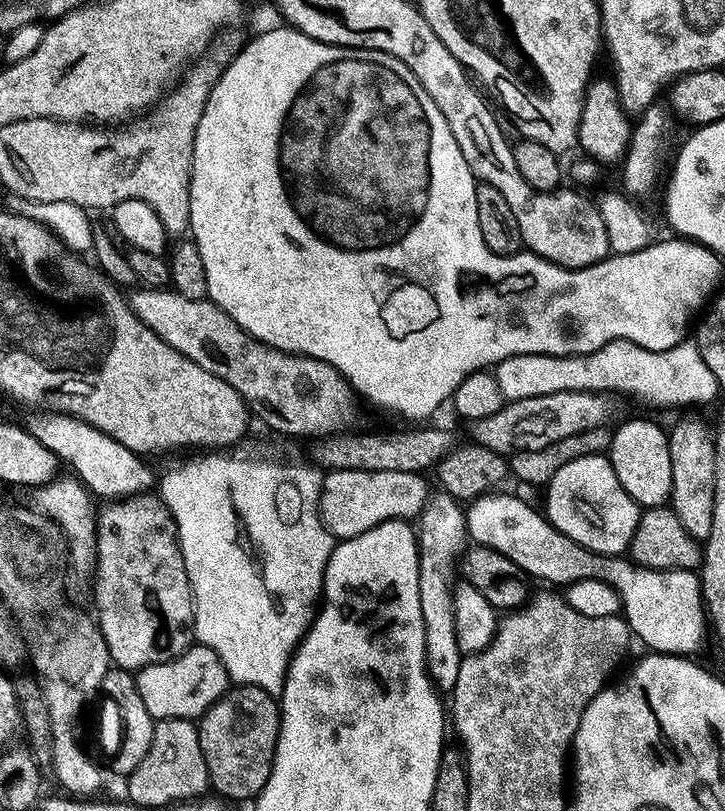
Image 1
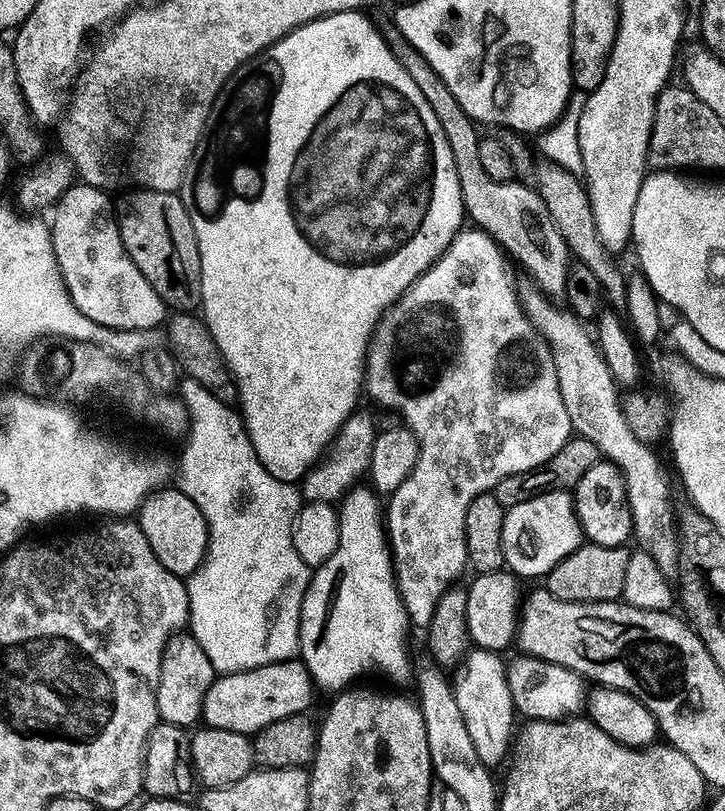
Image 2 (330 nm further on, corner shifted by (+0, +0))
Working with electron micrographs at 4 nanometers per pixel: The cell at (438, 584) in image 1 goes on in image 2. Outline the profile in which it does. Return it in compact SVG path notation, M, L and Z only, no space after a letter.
M475 226L465 227L452 239L448 249L396 299L392 307L387 308L372 331L372 339L368 341L363 391L367 399L369 396L374 403L381 404L392 412L401 412L404 415L403 427L409 428L416 435L418 445L416 465L412 467L412 473L386 500L386 531L392 549L392 563L396 565L396 583L400 585L400 597L404 599L408 617L413 625L426 626L432 621L432 615L442 594L453 587L459 581L456 579L463 574L464 568L466 572L469 567L464 527L466 510L470 510L470 502L474 502L474 498L489 491L494 478L522 474L531 468L542 468L555 461L558 450L562 450L564 443L571 440L574 435L570 414L566 414L566 406L562 406L562 390L558 384L558 370L554 364L552 347L544 341L544 335L534 327L530 317L524 313L524 306L518 295L518 284L512 281L512 272L508 269L508 264L510 265L510 260L504 249L488 233L480 231Z

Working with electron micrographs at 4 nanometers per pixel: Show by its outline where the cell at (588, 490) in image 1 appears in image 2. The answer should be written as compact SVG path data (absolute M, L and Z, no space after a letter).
M549 490L539 496L531 496L526 502L518 502L513 508L507 509L502 522L502 550L504 563L517 577L540 576L547 577L548 571L562 558L569 556L582 543L580 523L576 517L576 506L573 497L564 490Z

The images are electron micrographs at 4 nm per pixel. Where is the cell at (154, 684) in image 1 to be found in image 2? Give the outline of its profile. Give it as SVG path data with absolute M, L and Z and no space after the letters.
M293 658L250 670L217 675L210 690L206 690L200 714L203 723L209 728L255 734L270 726L270 722L307 713L312 704L312 692L312 675L306 670L303 660Z

